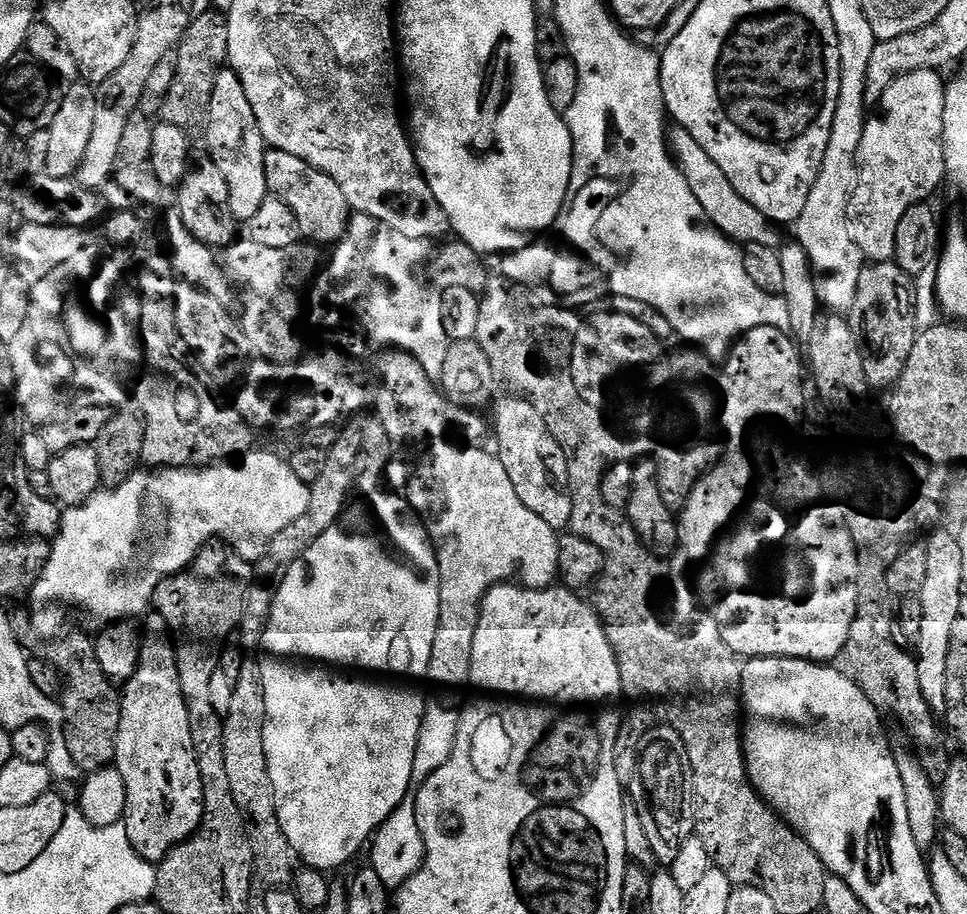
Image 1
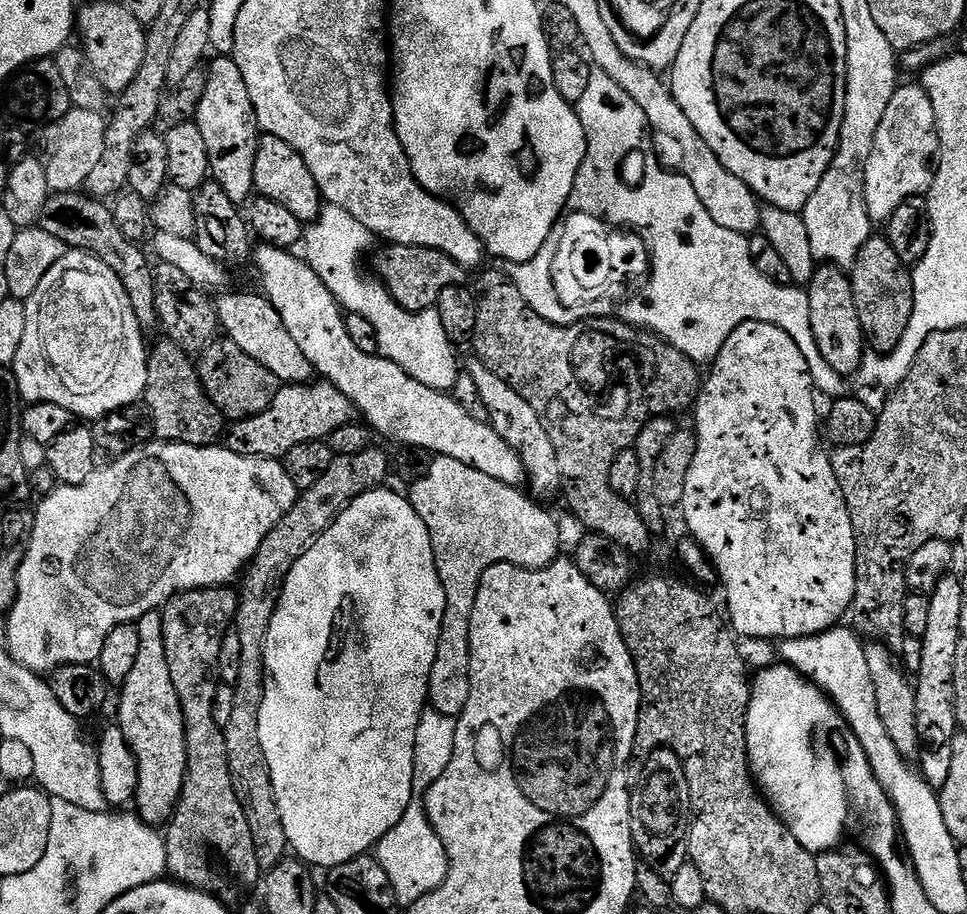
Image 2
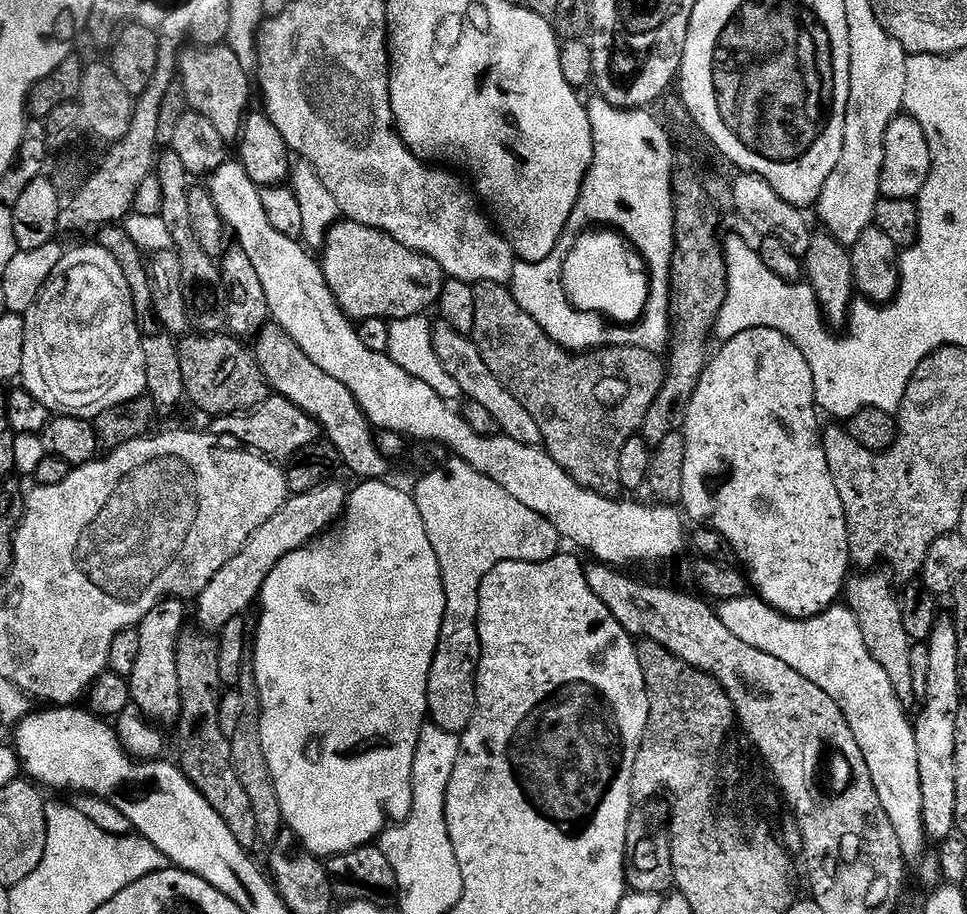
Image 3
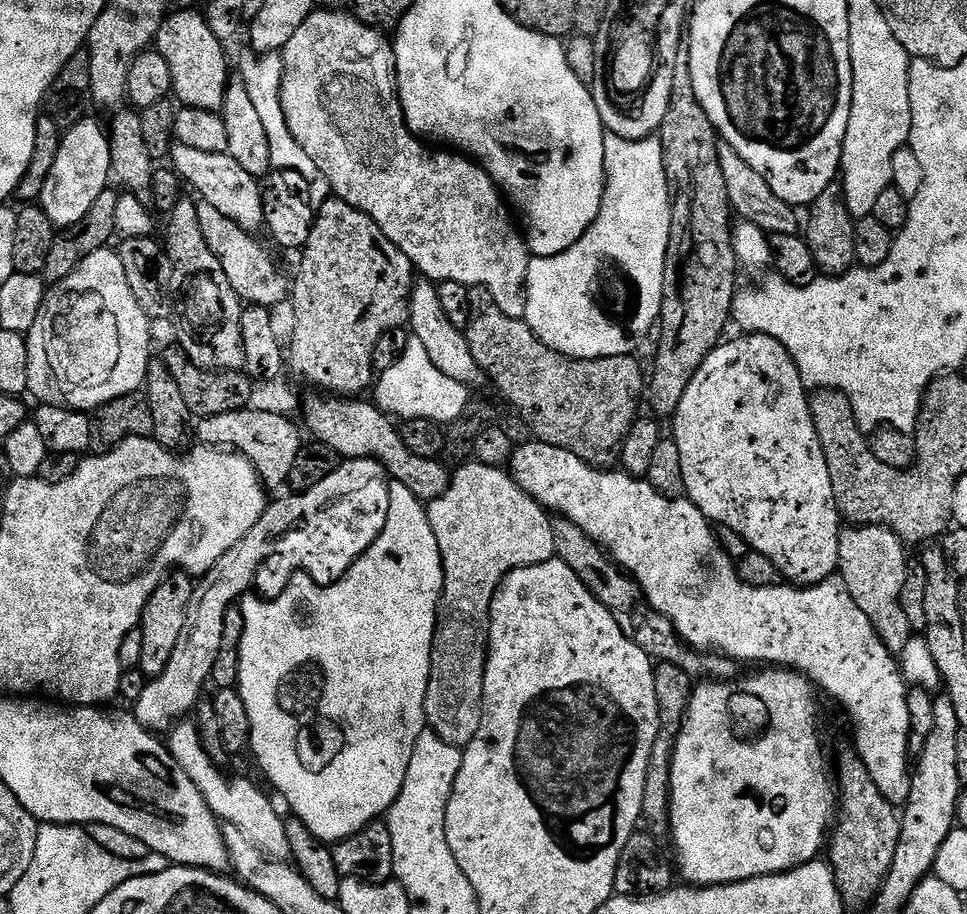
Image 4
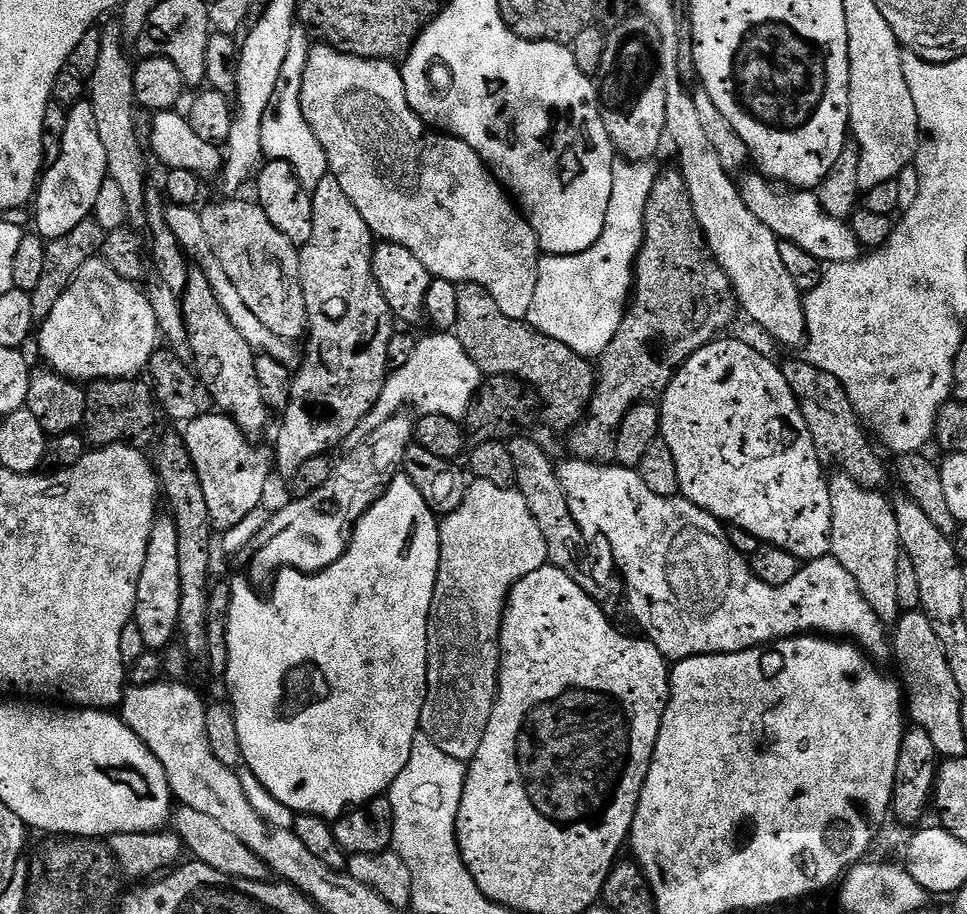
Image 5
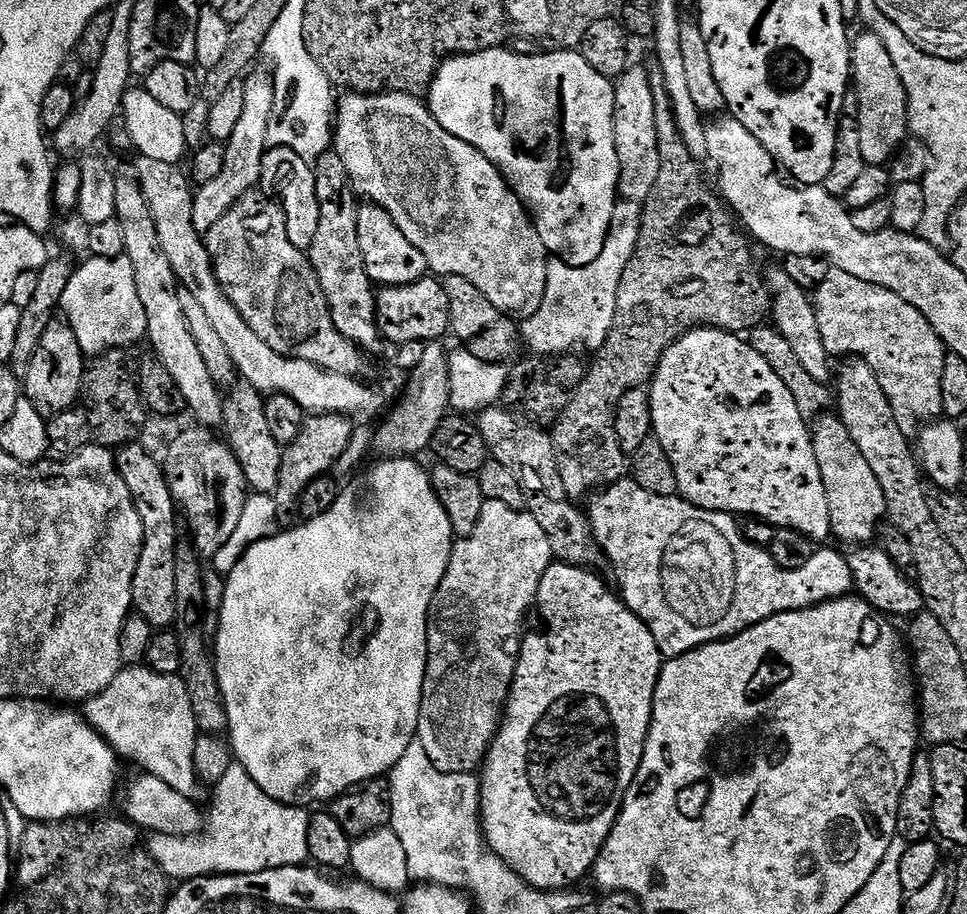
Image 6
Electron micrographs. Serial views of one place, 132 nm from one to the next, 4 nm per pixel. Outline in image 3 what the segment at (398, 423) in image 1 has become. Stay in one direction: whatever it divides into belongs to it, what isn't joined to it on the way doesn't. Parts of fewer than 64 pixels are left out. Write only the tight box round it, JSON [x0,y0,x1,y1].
[211,394,322,462]

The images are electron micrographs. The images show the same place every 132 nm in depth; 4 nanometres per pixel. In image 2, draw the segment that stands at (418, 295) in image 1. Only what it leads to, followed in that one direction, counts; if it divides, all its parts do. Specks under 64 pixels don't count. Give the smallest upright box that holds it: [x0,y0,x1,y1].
[302,203,462,393]

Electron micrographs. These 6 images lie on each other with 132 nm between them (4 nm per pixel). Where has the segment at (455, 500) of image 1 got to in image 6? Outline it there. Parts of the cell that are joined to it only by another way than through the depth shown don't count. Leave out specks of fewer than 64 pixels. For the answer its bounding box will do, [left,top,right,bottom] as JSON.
[416,500,553,774]

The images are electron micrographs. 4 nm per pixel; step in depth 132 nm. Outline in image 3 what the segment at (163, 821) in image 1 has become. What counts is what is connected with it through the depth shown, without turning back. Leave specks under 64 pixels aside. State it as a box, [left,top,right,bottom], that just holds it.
[130,598,190,726]

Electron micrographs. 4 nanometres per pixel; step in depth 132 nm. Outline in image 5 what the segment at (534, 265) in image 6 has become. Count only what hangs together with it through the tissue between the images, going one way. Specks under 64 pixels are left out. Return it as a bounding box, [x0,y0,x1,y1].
[302,42,542,321]

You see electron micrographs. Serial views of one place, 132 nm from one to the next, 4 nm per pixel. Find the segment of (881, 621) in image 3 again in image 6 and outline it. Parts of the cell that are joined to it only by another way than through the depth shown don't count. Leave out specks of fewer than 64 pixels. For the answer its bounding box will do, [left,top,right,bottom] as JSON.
[810,414,887,546]

